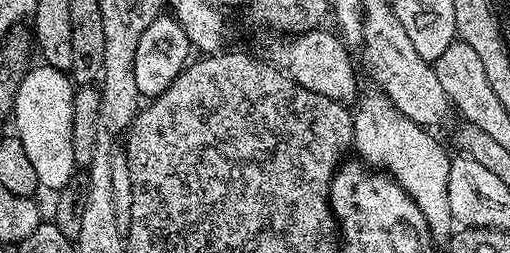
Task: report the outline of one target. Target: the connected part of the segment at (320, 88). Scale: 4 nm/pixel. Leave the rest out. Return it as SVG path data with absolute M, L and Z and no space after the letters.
M327 28L312 29L309 33L297 33L287 39L276 39L272 45L271 64L284 70L288 76L294 78L300 85L315 93L326 95L326 99L352 103L357 100L358 88L356 89L356 69L352 66L352 57L349 46L335 32L327 33Z

